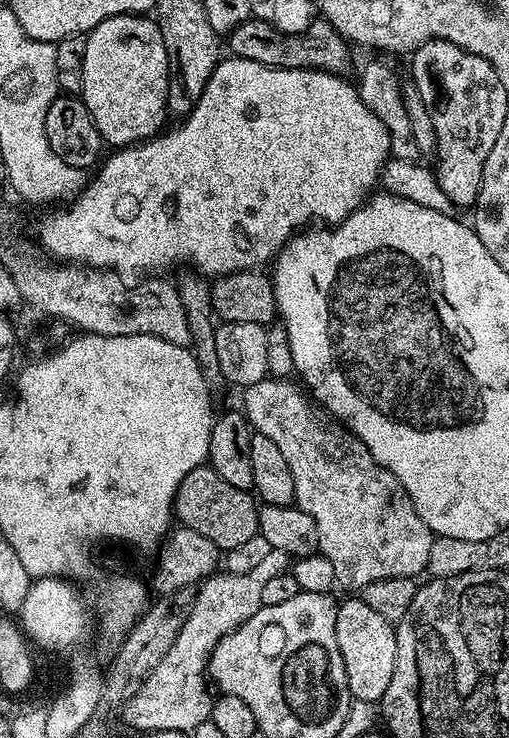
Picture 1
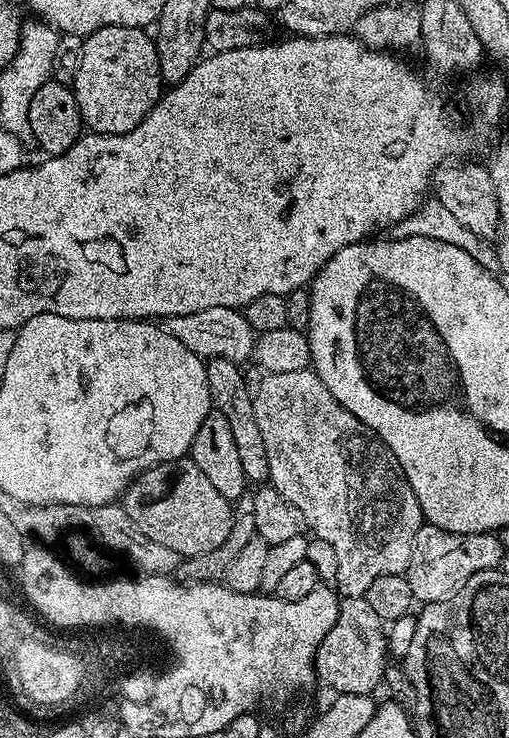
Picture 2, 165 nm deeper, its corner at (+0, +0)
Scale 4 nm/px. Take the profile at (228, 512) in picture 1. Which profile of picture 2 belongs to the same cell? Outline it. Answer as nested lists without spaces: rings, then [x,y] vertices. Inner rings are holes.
[[[190,458],[183,460],[167,460],[164,464],[156,464],[152,468],[146,468],[122,493],[122,507],[130,518],[130,522],[150,542],[158,542],[161,546],[167,546],[174,550],[181,558],[185,556],[197,556],[222,546],[226,538],[230,538],[232,529],[232,517],[234,515],[233,501],[228,500],[218,489],[210,483],[210,478],[198,470],[198,466]]]

